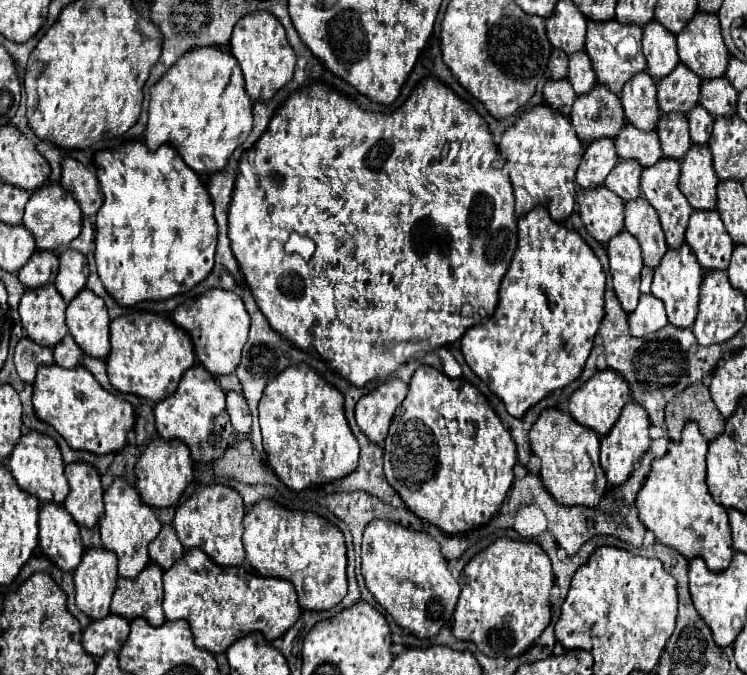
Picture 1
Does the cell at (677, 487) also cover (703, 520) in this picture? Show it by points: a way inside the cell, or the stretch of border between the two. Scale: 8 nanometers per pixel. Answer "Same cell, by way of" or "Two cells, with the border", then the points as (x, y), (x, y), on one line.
Same cell, by way of (704, 516)

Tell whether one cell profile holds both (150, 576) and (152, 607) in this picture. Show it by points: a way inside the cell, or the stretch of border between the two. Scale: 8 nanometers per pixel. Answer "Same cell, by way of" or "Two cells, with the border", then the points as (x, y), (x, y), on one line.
Same cell, by way of (151, 592)

